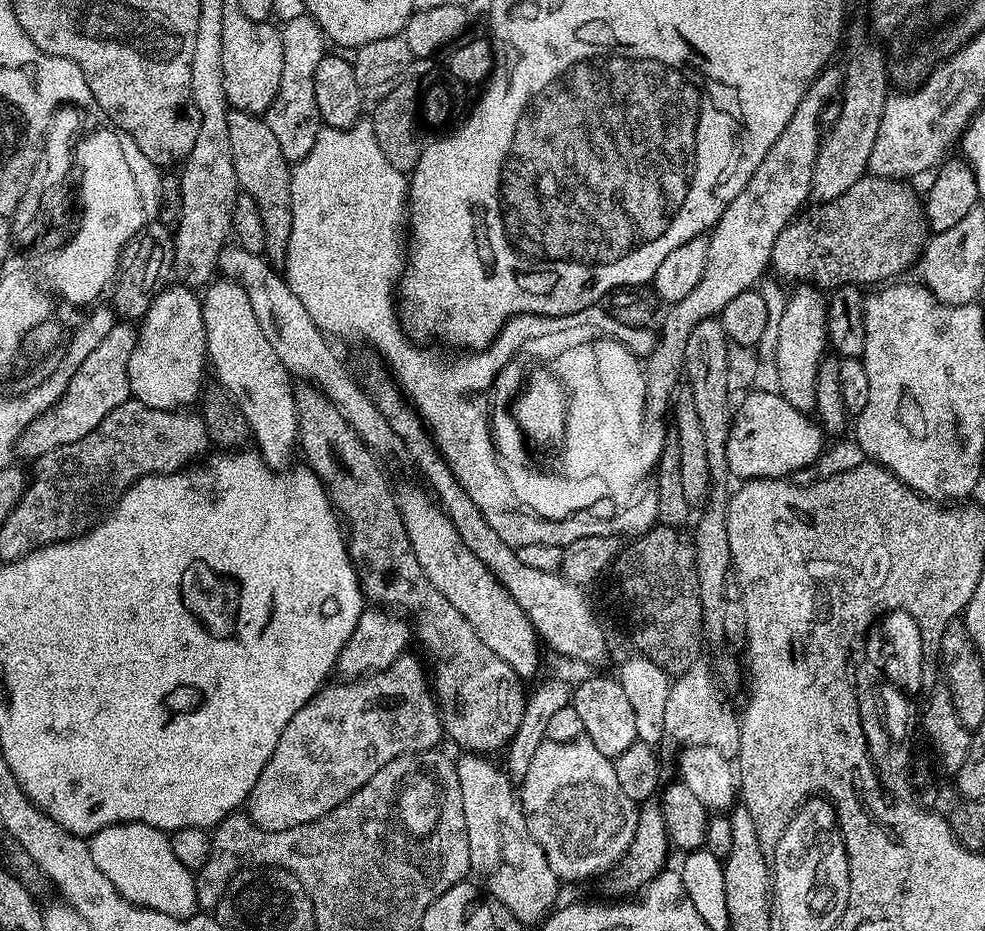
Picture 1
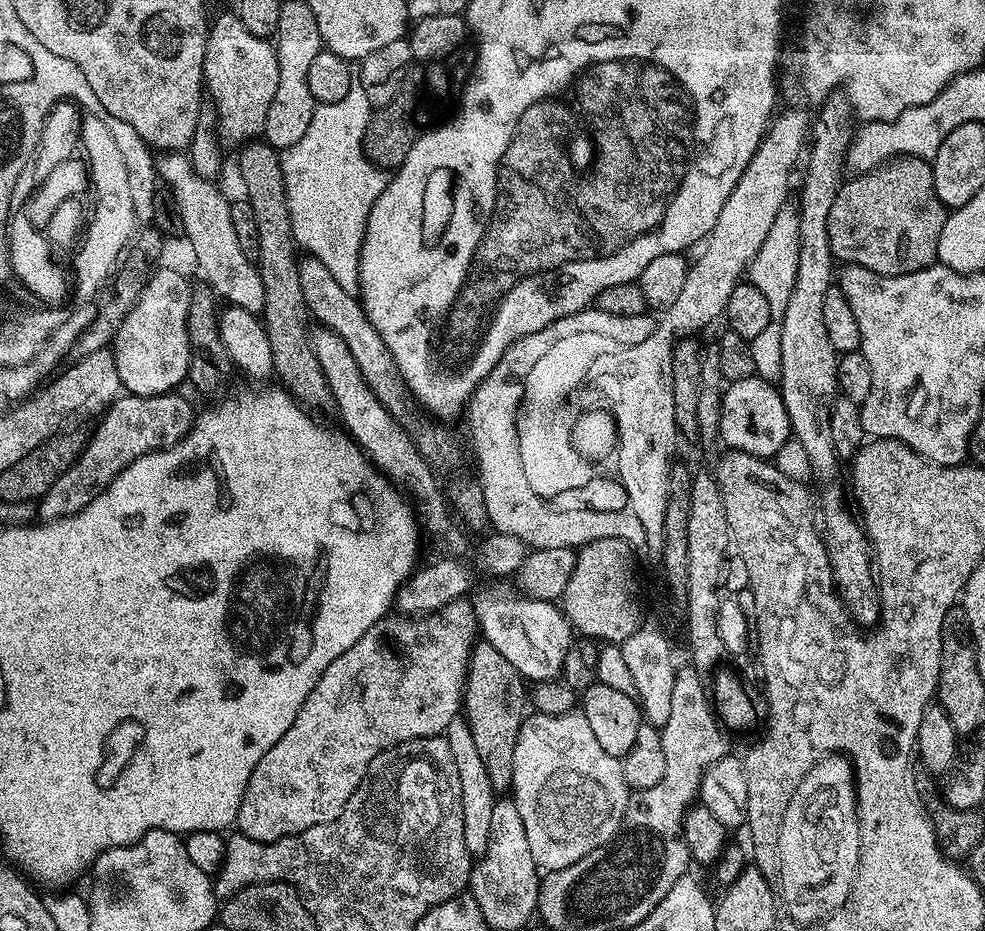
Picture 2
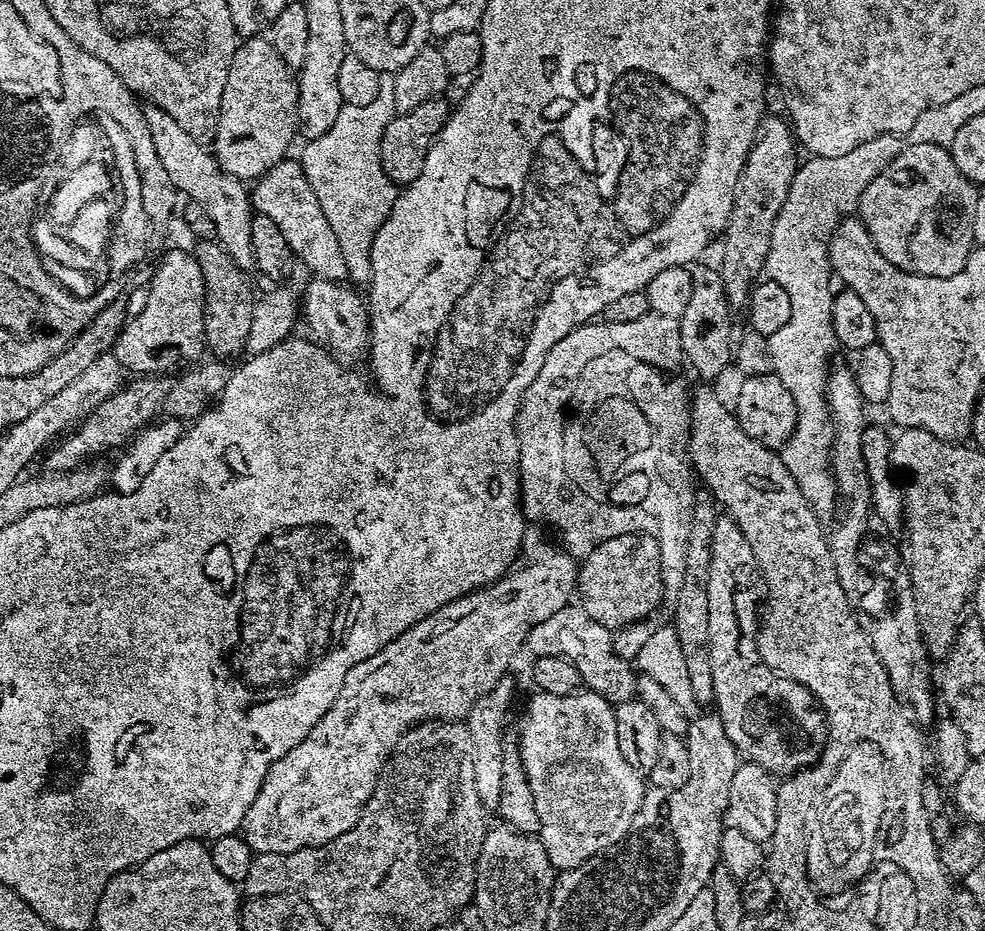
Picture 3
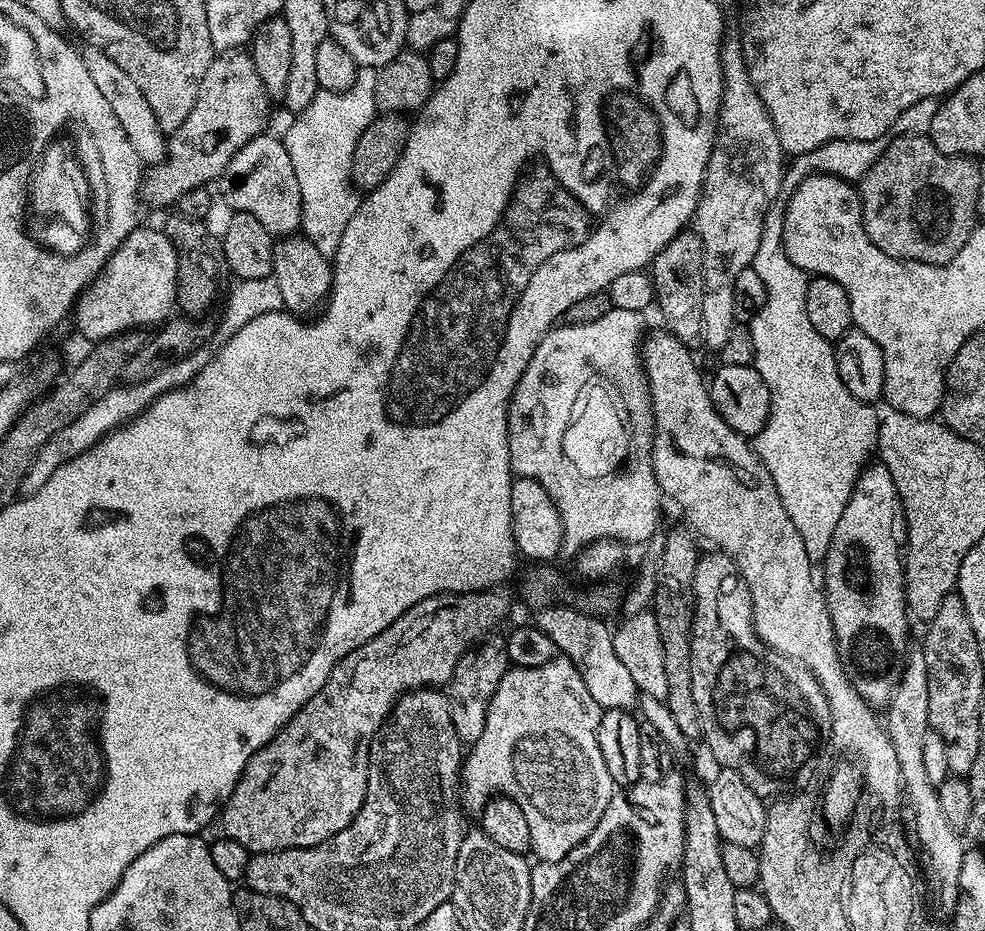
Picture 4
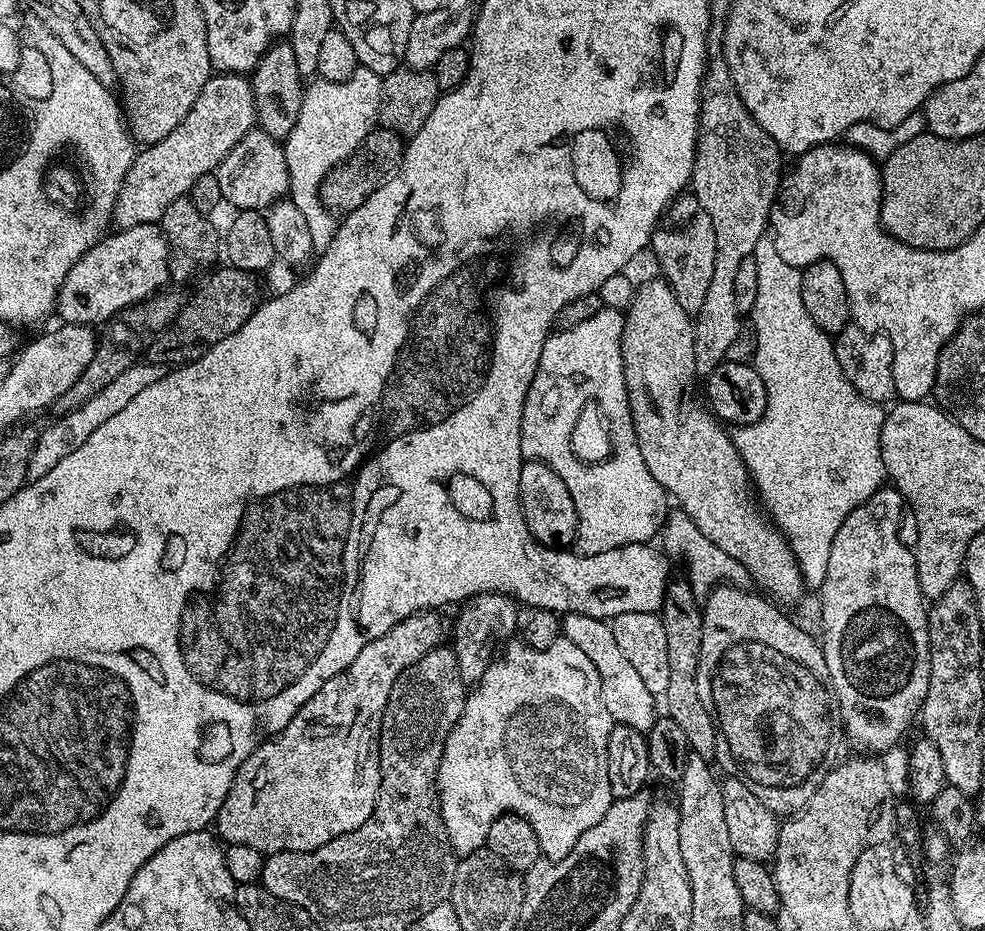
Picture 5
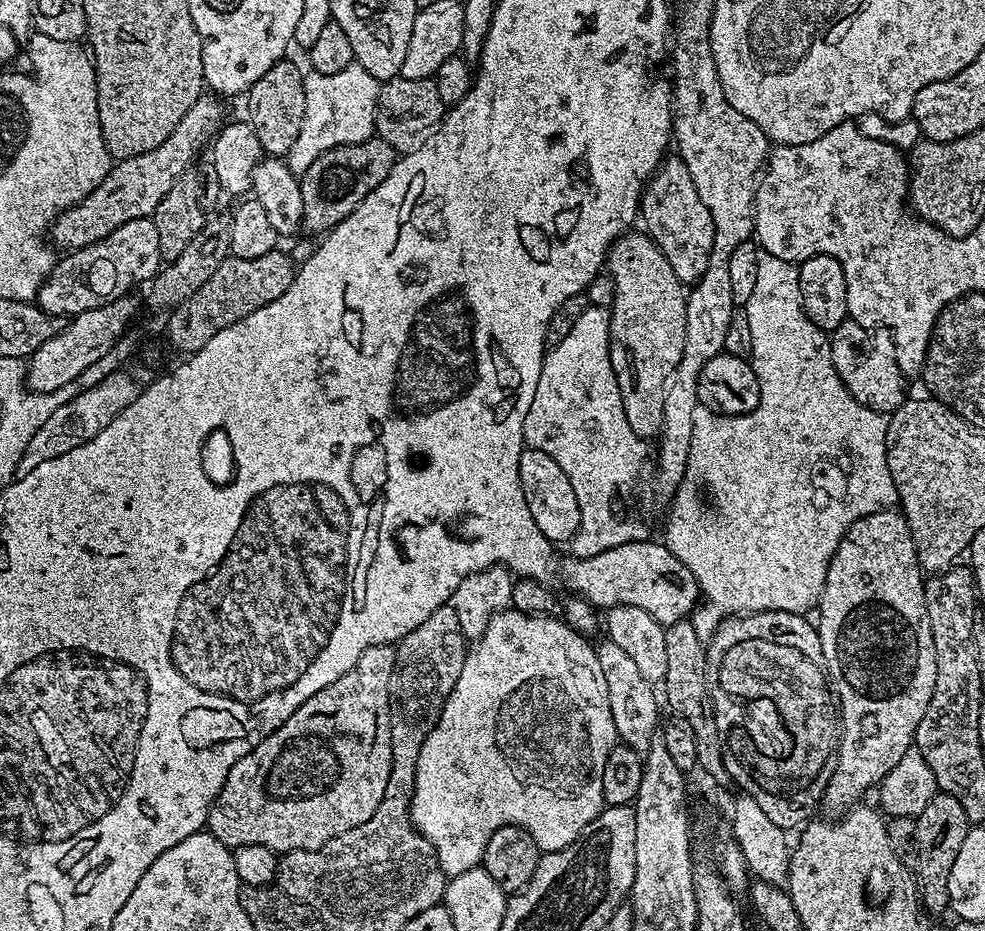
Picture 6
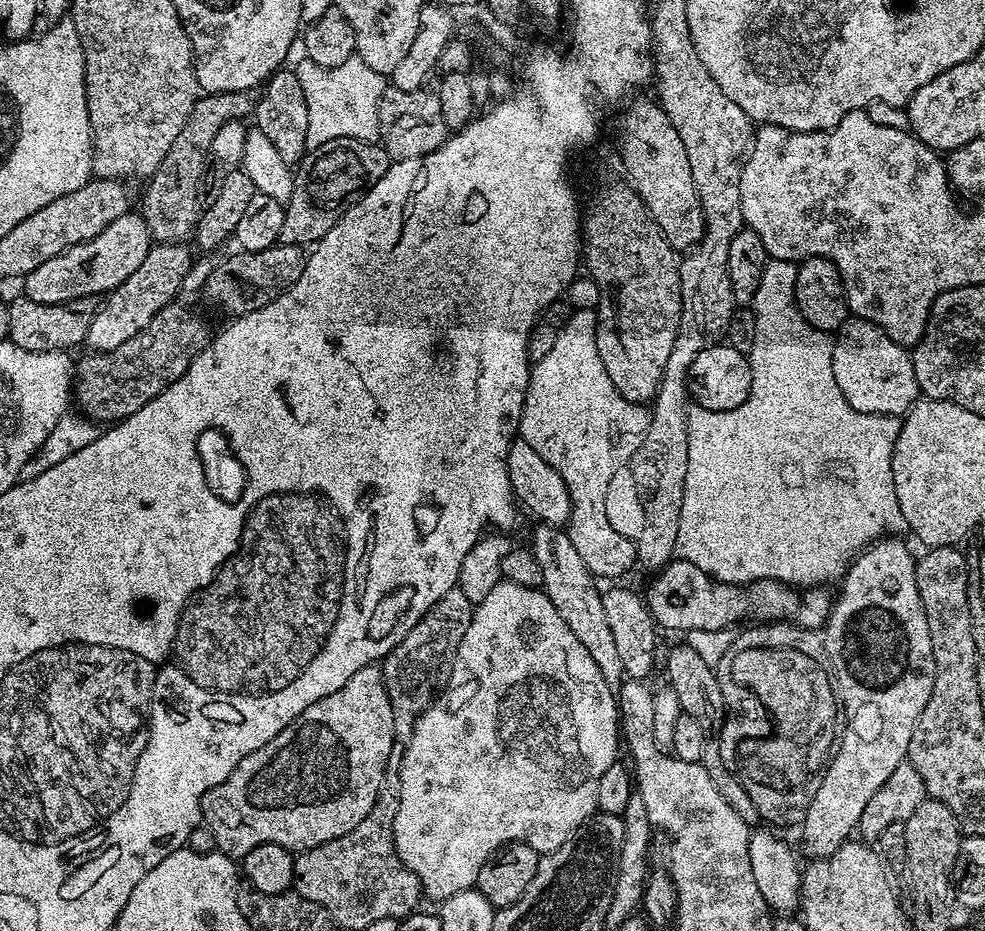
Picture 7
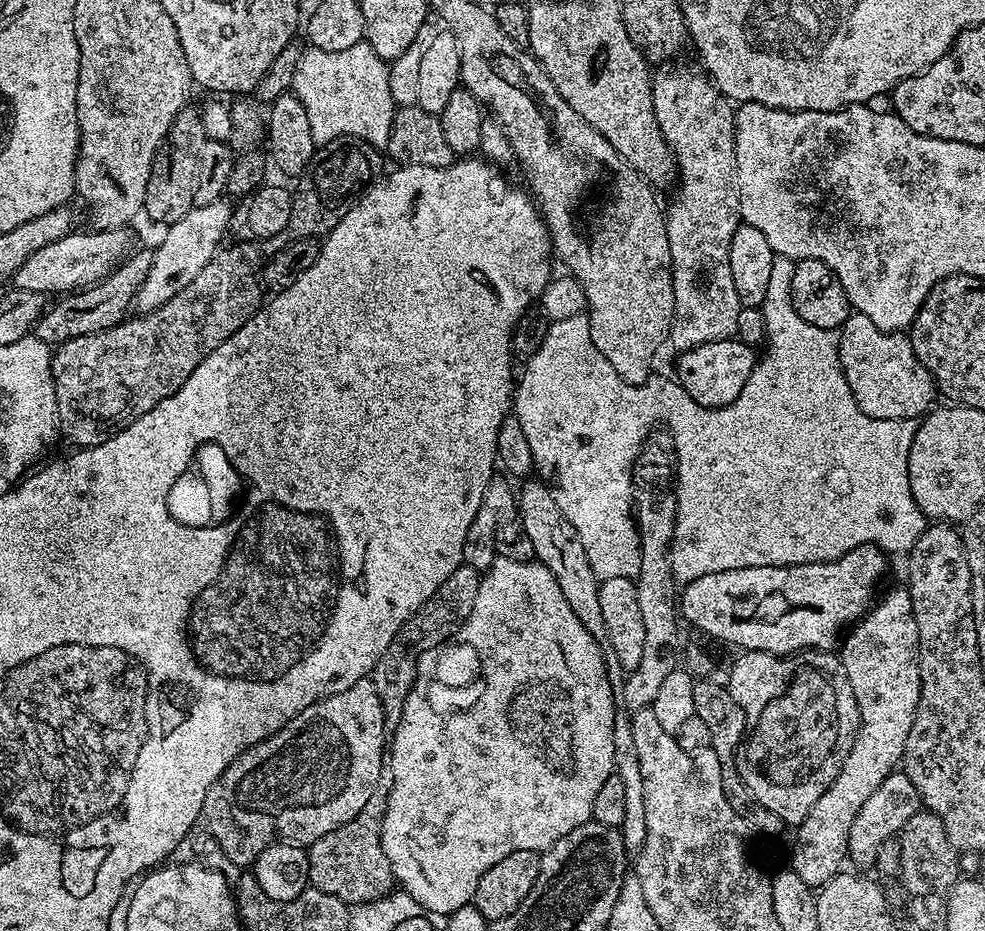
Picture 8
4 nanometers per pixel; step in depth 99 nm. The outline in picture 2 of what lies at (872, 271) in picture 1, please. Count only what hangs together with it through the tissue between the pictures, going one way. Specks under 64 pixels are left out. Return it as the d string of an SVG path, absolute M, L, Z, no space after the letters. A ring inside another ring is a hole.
M901 156L852 179L840 187L828 215L830 250L837 261L844 260L840 262L845 265L856 264L883 276L914 274L937 263L938 240L942 238L948 212L934 188L934 174L929 161L920 160L917 156Z

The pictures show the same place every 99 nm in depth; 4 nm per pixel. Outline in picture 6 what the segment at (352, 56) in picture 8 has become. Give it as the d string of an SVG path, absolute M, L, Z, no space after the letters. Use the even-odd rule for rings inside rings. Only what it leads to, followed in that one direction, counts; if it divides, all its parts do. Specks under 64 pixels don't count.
M353 62L338 74L318 74L309 71L304 78L306 86L306 118L302 118L302 130L298 142L290 146L286 163L290 171L303 174L326 150L338 146L360 144L373 139L376 130L376 99L381 81L376 80L363 66Z

